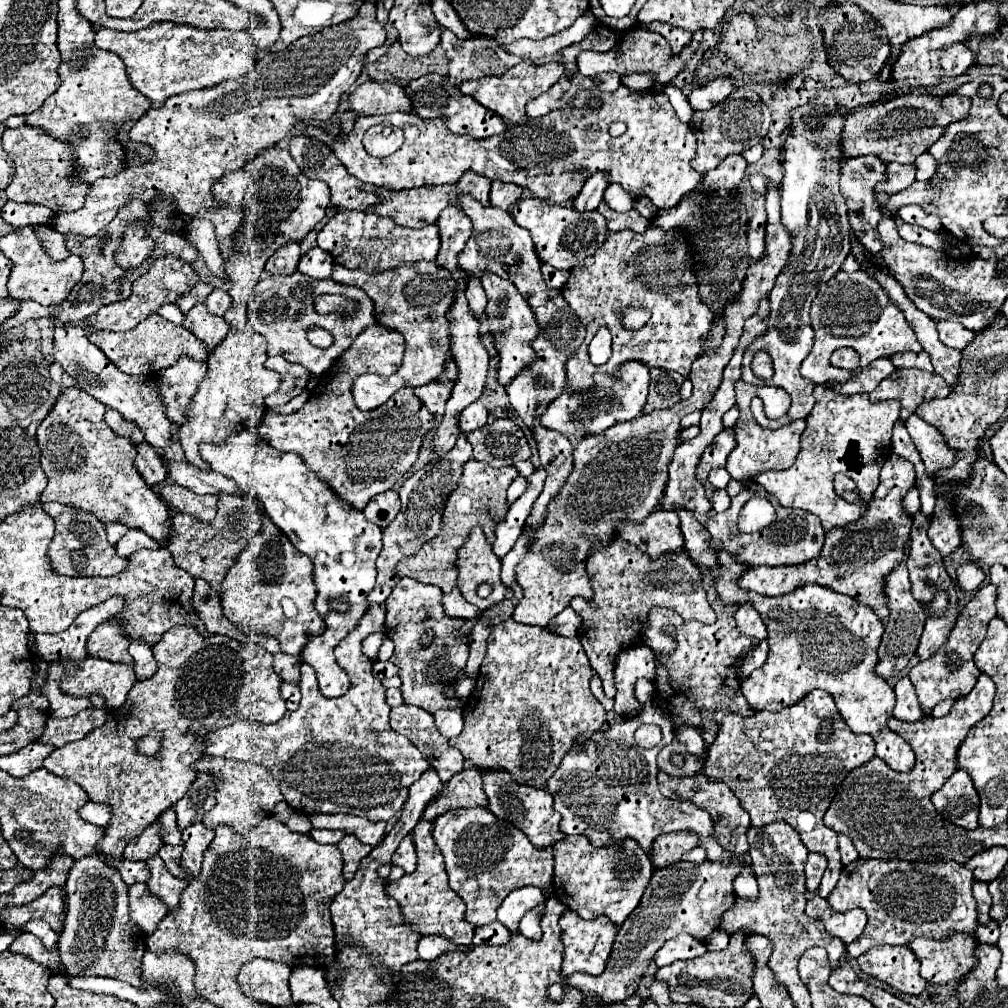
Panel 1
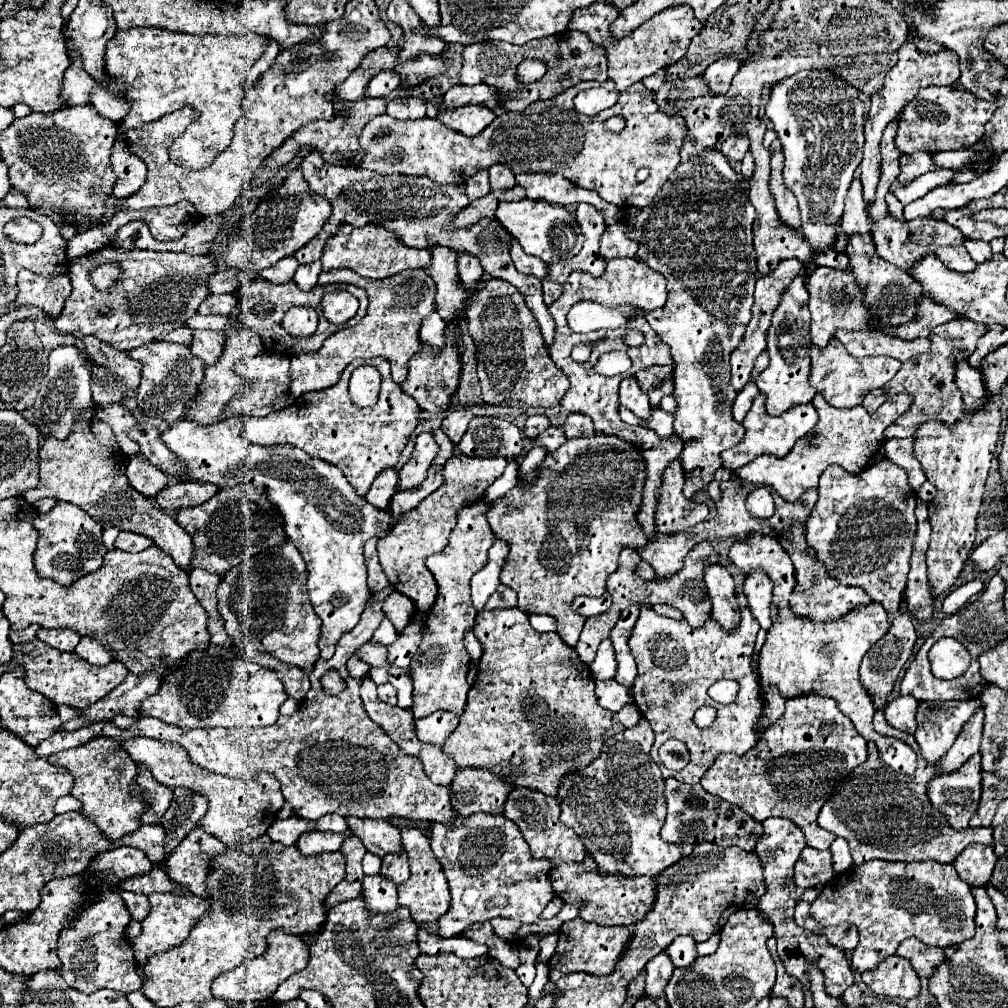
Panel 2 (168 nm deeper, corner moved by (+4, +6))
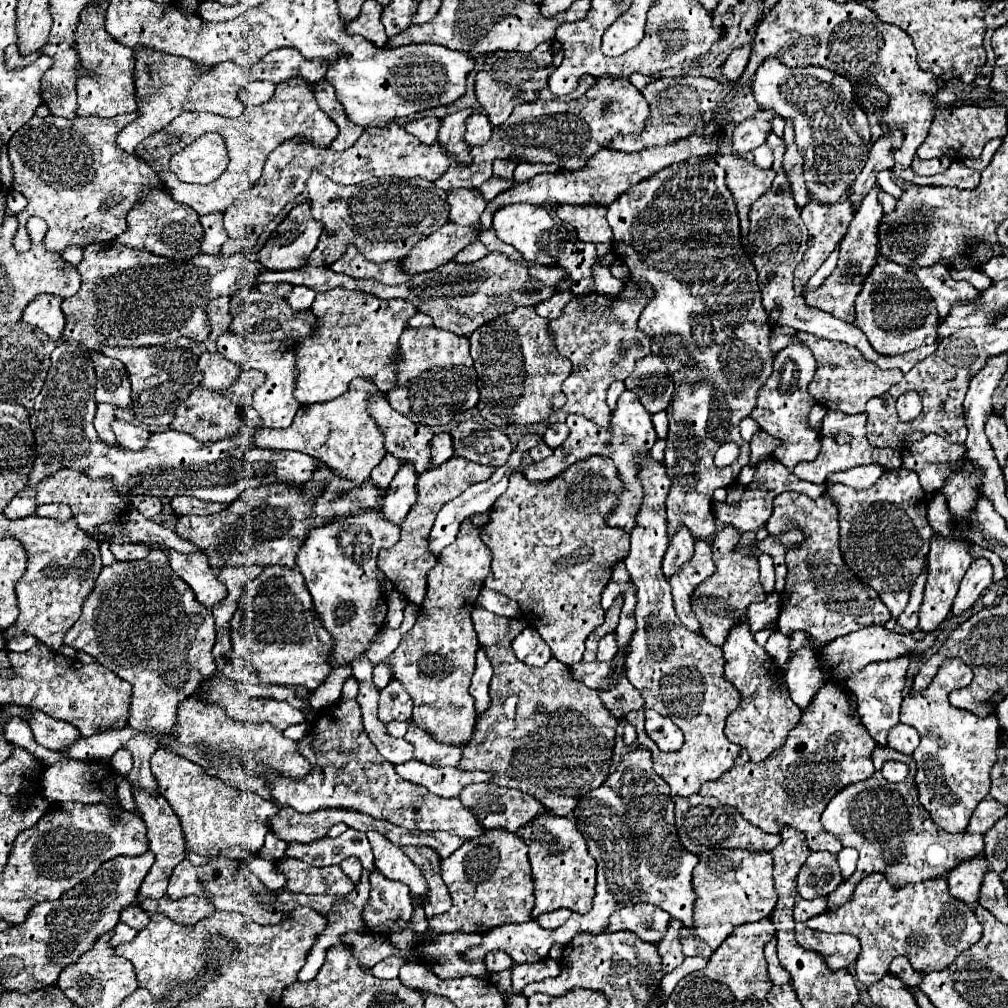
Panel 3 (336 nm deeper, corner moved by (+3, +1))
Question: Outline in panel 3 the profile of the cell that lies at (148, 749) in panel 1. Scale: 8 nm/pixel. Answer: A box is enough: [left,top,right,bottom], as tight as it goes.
[151,749,277,853]

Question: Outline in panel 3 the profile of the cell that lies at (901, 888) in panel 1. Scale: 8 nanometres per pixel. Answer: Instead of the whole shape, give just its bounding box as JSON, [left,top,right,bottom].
[805,873,983,985]

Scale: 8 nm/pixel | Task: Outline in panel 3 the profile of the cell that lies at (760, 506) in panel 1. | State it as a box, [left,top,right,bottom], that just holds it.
[767,493,891,647]

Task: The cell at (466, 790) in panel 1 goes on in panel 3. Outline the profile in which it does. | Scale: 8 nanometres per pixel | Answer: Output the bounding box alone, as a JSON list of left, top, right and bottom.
[461,783,547,833]

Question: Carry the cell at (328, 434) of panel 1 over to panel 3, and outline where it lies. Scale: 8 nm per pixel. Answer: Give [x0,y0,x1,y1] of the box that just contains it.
[255,379,387,485]

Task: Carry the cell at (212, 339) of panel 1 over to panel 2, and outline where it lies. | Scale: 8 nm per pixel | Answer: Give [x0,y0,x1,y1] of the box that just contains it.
[190,330,224,364]

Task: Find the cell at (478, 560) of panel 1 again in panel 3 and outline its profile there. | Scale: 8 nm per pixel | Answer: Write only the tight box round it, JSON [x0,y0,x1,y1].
[385,519,491,747]

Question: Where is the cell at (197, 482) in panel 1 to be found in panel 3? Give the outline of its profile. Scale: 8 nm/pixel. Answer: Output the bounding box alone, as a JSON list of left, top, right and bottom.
[111,419,149,451]

